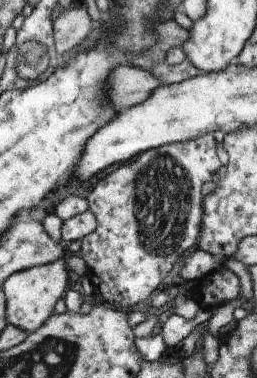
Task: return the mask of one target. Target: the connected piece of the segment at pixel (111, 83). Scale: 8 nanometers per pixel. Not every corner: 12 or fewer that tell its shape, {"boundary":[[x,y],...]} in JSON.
{"boundary":[[122,64],[108,76],[116,112],[144,104],[162,82]]}

